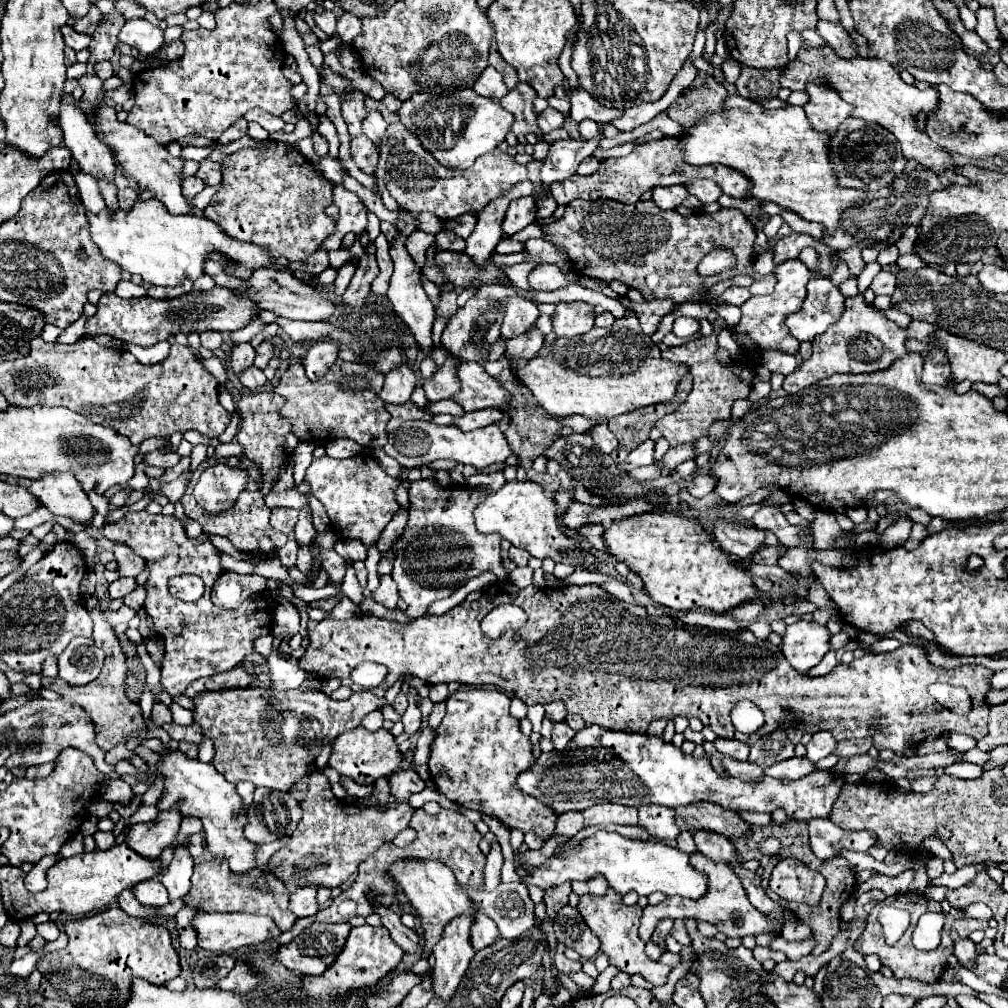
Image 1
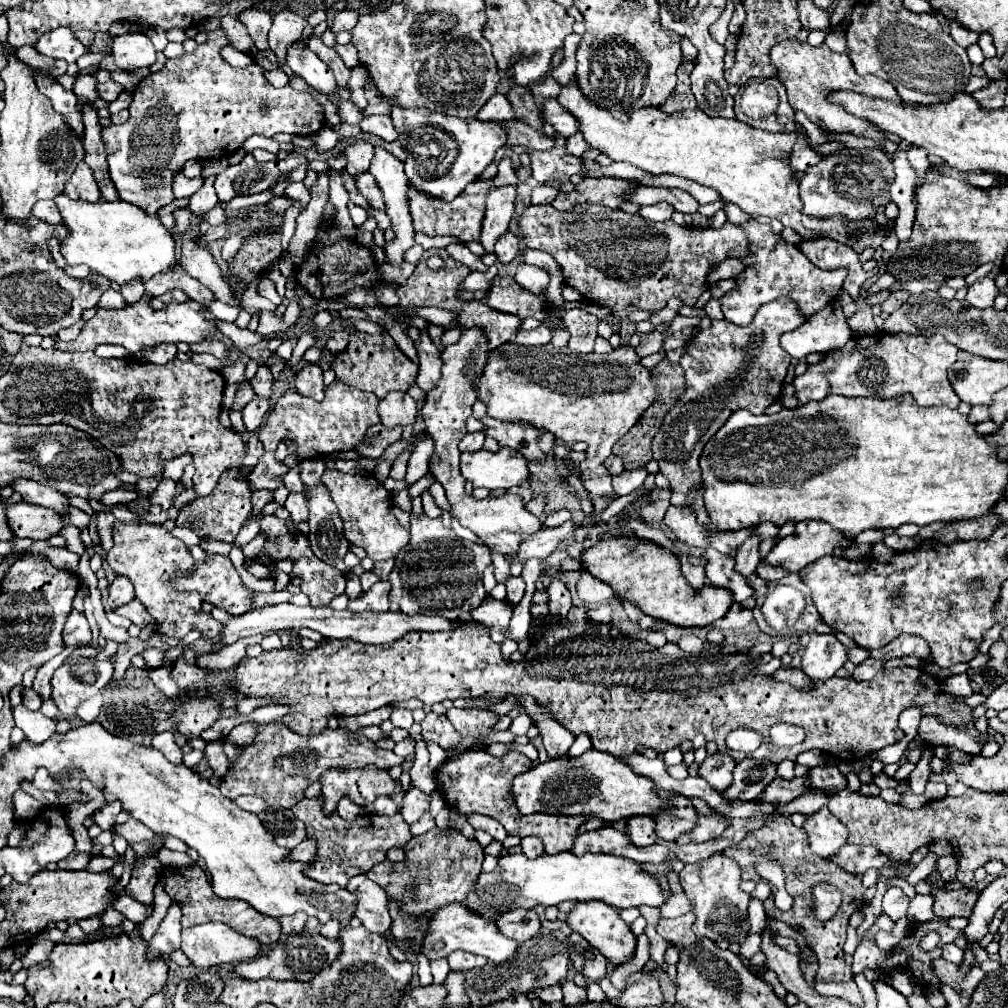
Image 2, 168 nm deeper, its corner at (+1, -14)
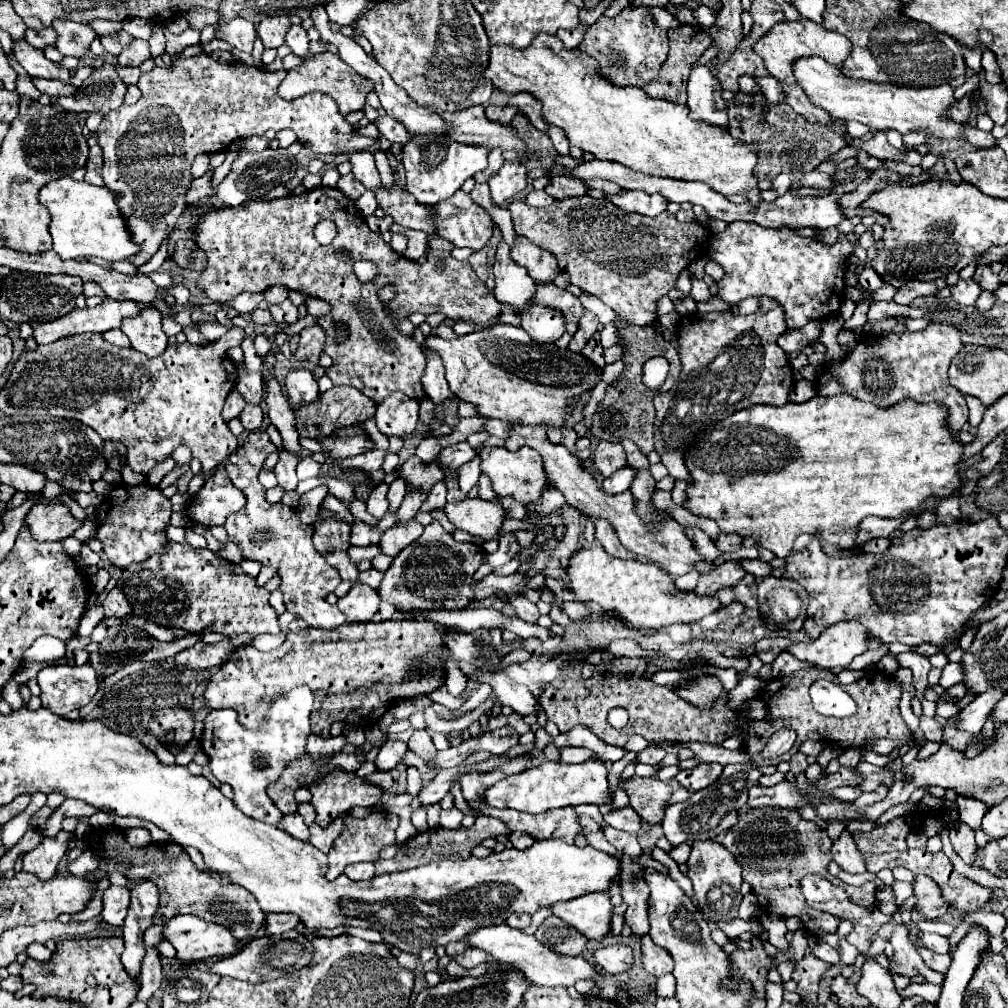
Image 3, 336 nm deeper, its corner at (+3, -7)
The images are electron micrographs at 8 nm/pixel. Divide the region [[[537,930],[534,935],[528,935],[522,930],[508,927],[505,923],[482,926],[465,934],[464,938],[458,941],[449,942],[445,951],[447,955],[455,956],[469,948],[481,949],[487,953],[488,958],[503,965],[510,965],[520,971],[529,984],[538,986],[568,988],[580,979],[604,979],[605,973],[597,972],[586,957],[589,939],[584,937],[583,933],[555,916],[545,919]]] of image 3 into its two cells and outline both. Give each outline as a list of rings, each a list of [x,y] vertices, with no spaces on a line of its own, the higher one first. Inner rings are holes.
[[[549,916],[537,930],[534,937],[555,953],[570,957],[580,954],[586,955],[589,939],[562,919]]]
[[[505,923],[476,928],[471,933],[465,934],[464,938],[449,942],[445,948],[446,954],[449,956],[455,956],[469,948],[481,949],[481,951],[487,953],[488,958],[503,965],[510,965],[520,971],[529,984],[538,986],[568,988],[575,985],[580,979],[598,981],[596,977],[599,977],[599,979],[605,977],[605,973],[597,972],[593,968],[592,962],[586,955],[580,954],[575,955],[575,957],[559,955],[559,953],[555,953],[552,949],[542,945],[534,935],[528,935],[523,933],[522,930],[508,927]]]

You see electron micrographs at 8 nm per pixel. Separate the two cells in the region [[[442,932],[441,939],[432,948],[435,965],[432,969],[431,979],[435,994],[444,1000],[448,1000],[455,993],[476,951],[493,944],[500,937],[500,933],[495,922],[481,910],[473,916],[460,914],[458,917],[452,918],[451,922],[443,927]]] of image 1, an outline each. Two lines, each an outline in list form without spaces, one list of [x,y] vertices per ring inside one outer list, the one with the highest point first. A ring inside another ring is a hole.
[[[480,910],[473,915],[473,919],[470,934],[475,951],[481,950],[498,940],[498,937],[500,937],[499,930],[489,916]]]
[[[460,914],[443,927],[441,939],[432,948],[435,965],[431,979],[435,994],[444,1000],[452,998],[461,978],[475,956],[471,943],[472,915]]]

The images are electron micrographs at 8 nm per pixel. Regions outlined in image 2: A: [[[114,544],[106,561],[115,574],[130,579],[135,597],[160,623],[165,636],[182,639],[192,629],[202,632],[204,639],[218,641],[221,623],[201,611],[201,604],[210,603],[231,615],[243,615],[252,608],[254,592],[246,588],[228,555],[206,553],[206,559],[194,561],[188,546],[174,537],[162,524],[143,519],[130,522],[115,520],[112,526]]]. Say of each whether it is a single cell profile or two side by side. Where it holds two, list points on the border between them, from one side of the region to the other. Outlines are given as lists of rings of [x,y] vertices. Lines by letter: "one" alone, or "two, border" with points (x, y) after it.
A: two, border (194, 561), (190, 572), (177, 576), (170, 587), (177, 593), (194, 592), (203, 602)

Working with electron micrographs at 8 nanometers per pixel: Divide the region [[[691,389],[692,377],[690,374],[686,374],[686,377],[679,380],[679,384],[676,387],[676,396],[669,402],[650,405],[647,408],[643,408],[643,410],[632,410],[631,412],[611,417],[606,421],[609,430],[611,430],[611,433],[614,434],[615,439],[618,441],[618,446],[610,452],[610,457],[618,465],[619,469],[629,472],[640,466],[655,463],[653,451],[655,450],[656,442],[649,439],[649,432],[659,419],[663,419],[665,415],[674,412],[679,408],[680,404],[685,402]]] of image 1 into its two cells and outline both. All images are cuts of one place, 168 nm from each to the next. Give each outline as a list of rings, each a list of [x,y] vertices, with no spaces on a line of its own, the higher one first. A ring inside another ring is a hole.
[[[686,374],[686,377],[679,380],[676,387],[676,396],[669,402],[659,403],[659,405],[650,405],[643,410],[632,410],[625,414],[614,416],[606,421],[606,424],[618,441],[610,457],[618,465],[624,462],[640,442],[649,439],[649,432],[654,424],[663,419],[670,412],[674,412],[687,399],[687,395],[692,389],[692,377]]]
[[[647,439],[644,442],[640,442],[639,446],[633,449],[632,452],[629,453],[627,459],[624,462],[618,464],[619,469],[622,471],[629,472],[631,470],[635,470],[635,468],[639,468],[640,466],[647,466],[647,464],[654,464],[654,454],[656,442],[653,440]]]

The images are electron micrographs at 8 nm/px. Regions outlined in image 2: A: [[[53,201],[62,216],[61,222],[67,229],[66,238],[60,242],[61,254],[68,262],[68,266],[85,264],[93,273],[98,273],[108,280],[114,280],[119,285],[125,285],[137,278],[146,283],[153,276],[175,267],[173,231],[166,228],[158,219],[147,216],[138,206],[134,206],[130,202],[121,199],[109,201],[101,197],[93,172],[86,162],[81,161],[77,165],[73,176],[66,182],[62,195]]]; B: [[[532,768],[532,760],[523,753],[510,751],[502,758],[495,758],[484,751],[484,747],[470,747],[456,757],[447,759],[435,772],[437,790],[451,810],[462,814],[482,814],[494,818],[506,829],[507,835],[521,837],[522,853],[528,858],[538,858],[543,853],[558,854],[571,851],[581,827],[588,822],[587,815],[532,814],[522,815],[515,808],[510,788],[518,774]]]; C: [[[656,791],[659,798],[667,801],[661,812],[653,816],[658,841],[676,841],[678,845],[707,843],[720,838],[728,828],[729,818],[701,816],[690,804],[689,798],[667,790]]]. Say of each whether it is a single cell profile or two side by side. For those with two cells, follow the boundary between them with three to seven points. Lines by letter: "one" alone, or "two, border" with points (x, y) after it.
A: two, border (62, 193), (70, 198), (83, 196), (94, 199), (100, 197)
B: two, border (521, 838), (528, 835), (536, 835), (541, 840), (545, 852)
C: two, border (699, 815), (693, 828), (682, 833), (676, 840)

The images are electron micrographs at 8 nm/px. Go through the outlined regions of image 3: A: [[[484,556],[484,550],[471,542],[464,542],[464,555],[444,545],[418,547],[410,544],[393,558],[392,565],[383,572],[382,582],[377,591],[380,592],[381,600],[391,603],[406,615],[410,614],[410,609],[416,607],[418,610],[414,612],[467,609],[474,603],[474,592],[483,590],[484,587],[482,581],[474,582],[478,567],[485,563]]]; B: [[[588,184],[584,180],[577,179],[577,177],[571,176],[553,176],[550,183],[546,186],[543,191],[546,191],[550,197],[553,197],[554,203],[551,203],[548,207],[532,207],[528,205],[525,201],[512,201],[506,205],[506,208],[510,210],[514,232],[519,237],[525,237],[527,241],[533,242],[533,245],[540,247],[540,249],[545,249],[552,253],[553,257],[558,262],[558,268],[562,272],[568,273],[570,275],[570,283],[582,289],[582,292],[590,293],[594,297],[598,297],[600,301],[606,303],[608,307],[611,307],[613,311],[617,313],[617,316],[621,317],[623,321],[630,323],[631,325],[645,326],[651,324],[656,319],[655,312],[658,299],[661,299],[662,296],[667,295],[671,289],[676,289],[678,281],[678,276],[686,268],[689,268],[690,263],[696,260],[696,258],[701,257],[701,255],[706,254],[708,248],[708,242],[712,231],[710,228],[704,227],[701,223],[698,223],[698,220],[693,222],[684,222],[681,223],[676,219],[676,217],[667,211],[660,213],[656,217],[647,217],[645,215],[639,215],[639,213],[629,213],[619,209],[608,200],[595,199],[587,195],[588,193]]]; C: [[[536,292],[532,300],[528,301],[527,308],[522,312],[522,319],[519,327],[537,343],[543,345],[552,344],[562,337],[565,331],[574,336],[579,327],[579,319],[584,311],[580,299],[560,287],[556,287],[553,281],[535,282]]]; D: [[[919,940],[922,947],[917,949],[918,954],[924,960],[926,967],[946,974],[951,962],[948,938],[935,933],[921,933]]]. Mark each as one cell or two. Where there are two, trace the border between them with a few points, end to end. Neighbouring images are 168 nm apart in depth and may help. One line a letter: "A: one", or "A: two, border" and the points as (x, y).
A: one
B: two, border (586, 194), (570, 196), (555, 200)
C: two, border (527, 306), (541, 304), (555, 308), (564, 318), (565, 330)
D: two, border (922, 947), (938, 953), (949, 953)

